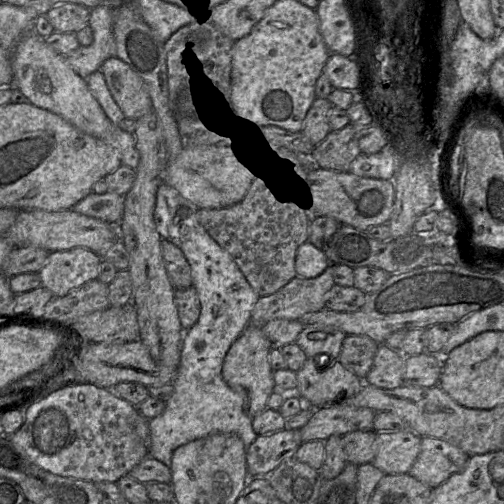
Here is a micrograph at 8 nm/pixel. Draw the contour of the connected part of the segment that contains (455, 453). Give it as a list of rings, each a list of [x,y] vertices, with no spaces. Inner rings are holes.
[[[422,437],[421,451],[408,473],[435,489],[462,471],[469,458],[461,449],[444,440]]]

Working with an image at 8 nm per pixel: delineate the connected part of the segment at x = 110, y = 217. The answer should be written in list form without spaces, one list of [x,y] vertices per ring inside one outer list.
[[[91,192],[72,207],[75,212],[118,225],[124,213],[125,197],[116,193]]]

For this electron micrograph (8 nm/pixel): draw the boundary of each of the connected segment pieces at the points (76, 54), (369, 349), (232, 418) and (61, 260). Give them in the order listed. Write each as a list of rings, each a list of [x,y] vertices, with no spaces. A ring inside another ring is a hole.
[[[103,2],[89,9],[89,27],[93,32],[93,41],[88,46],[80,45],[74,51],[64,55],[68,65],[82,78],[99,70],[109,57],[115,57],[116,44],[113,35],[113,6]]]
[[[346,335],[338,361],[360,379],[365,379],[372,367],[378,346],[370,337]]]
[[[166,183],[159,185],[154,208],[157,232],[162,239],[170,241],[183,252],[191,268],[192,286],[201,304],[197,322],[184,330],[180,363],[172,381],[174,392],[166,401],[163,413],[149,420],[149,456],[168,467],[171,466],[174,450],[191,441],[216,433],[232,433],[243,441],[247,449],[257,437],[252,427],[253,416],[248,416],[243,411],[240,398],[222,378],[222,364],[233,342],[250,325],[252,310],[260,297],[248,283],[233,257],[201,225],[198,211],[199,208],[185,199],[175,188]]]
[[[82,247],[51,252],[47,261],[38,272],[41,286],[48,289],[54,297],[63,297],[73,289],[99,276],[101,257],[99,254]]]

